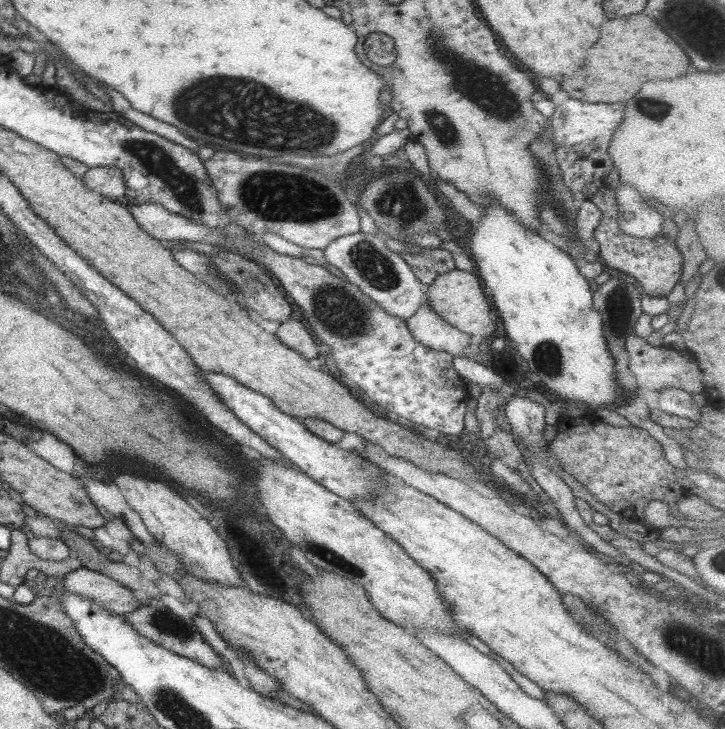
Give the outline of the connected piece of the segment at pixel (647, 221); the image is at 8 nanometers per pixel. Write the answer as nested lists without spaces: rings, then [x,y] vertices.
[[[619,181],[613,194],[619,206],[619,229],[625,235],[651,239],[662,233],[663,215],[647,206],[637,191]]]

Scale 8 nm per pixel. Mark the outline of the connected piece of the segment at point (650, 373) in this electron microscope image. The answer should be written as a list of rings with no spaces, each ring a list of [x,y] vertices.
[[[628,336],[625,341],[625,350],[629,355],[628,368],[641,388],[647,390],[661,390],[661,388],[680,388],[689,394],[703,392],[701,390],[701,370],[694,361],[684,359],[675,349],[667,347],[653,347],[645,338]]]

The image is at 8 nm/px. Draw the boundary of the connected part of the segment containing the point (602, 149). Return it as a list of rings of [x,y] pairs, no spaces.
[[[569,98],[554,108],[554,113],[549,117],[549,130],[556,144],[555,162],[559,166],[564,186],[577,200],[590,201],[591,196],[597,193],[601,186],[606,185],[609,171],[613,168],[607,148],[613,131],[621,124],[622,120],[623,106],[621,104],[587,104],[587,102],[579,102],[579,100]]]

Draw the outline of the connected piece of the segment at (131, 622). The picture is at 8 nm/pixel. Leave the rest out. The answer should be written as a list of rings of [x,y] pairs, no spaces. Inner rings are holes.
[[[145,602],[140,607],[137,607],[132,613],[126,613],[124,622],[126,622],[137,634],[145,637],[146,640],[161,646],[163,649],[168,649],[170,652],[176,653],[182,658],[196,661],[197,664],[211,670],[223,670],[226,668],[224,660],[221,656],[215,654],[210,646],[206,644],[193,625],[192,616],[188,618],[175,617],[168,609],[160,603]]]

